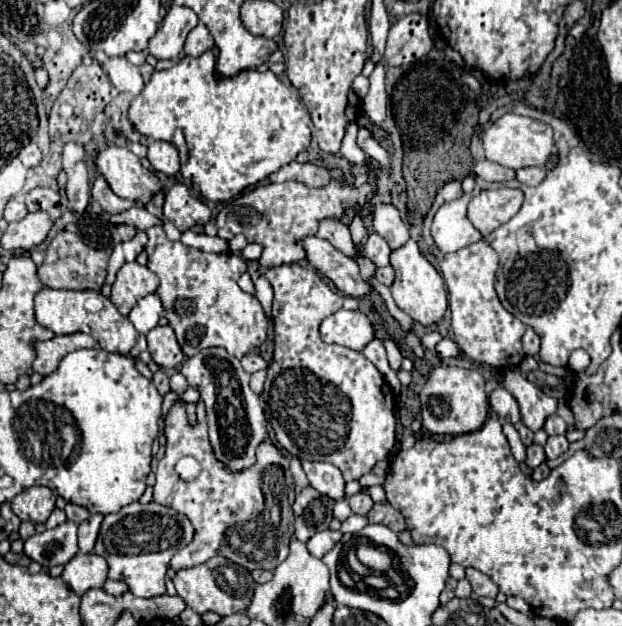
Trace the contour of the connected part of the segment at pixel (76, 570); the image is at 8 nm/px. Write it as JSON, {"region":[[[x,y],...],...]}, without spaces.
{"region":[[[75,554],[61,574],[75,594],[85,594],[89,588],[101,588],[107,578],[107,562],[97,554]]]}

